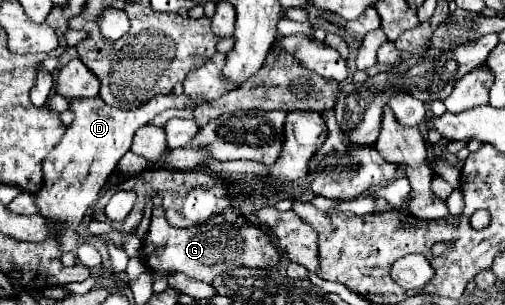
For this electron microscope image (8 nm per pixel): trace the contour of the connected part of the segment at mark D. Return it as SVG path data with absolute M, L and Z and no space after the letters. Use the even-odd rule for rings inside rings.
M156 95L144 107L138 107L134 111L108 107L100 97L68 103L76 119L70 127L66 127L62 141L48 153L44 161L44 187L36 197L36 205L40 209L40 215L54 221L56 227L78 231L84 213L88 209L94 209L94 201L100 197L100 189L114 173L116 163L124 153L130 151L132 135L136 133L136 129L150 123L166 109L186 109L190 101L186 101L186 95Z

